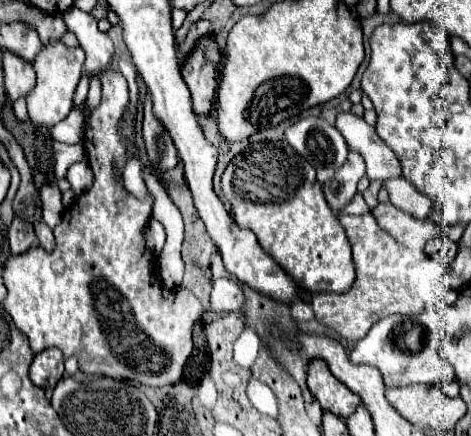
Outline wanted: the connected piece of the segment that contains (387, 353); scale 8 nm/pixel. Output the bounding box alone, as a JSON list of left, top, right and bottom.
[349,316,453,388]

